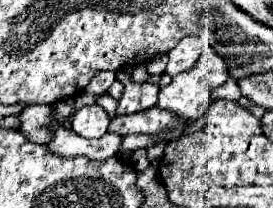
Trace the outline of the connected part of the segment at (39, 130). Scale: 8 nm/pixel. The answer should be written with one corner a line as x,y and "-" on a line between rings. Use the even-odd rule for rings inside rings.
29,106
25,108
17,118
19,118
19,130
21,134
25,134
25,138
29,142
35,144
45,144
51,138
51,132
47,132
45,122
49,122
49,112
53,110
53,106

